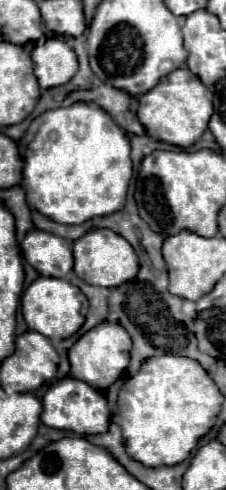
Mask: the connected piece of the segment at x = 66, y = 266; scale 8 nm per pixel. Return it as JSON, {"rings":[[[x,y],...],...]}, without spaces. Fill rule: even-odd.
{"rings":[[[32,229],[22,241],[24,259],[44,277],[66,277],[72,271],[72,247],[68,239]]]}

